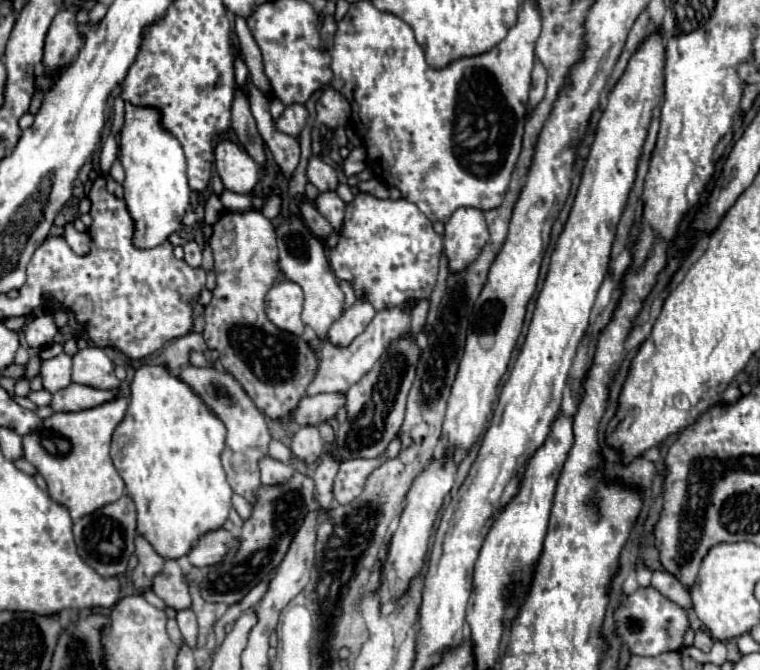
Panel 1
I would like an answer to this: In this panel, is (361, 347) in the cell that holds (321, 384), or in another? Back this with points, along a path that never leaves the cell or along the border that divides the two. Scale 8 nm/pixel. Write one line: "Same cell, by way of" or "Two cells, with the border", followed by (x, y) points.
Same cell, by way of (343, 371)

